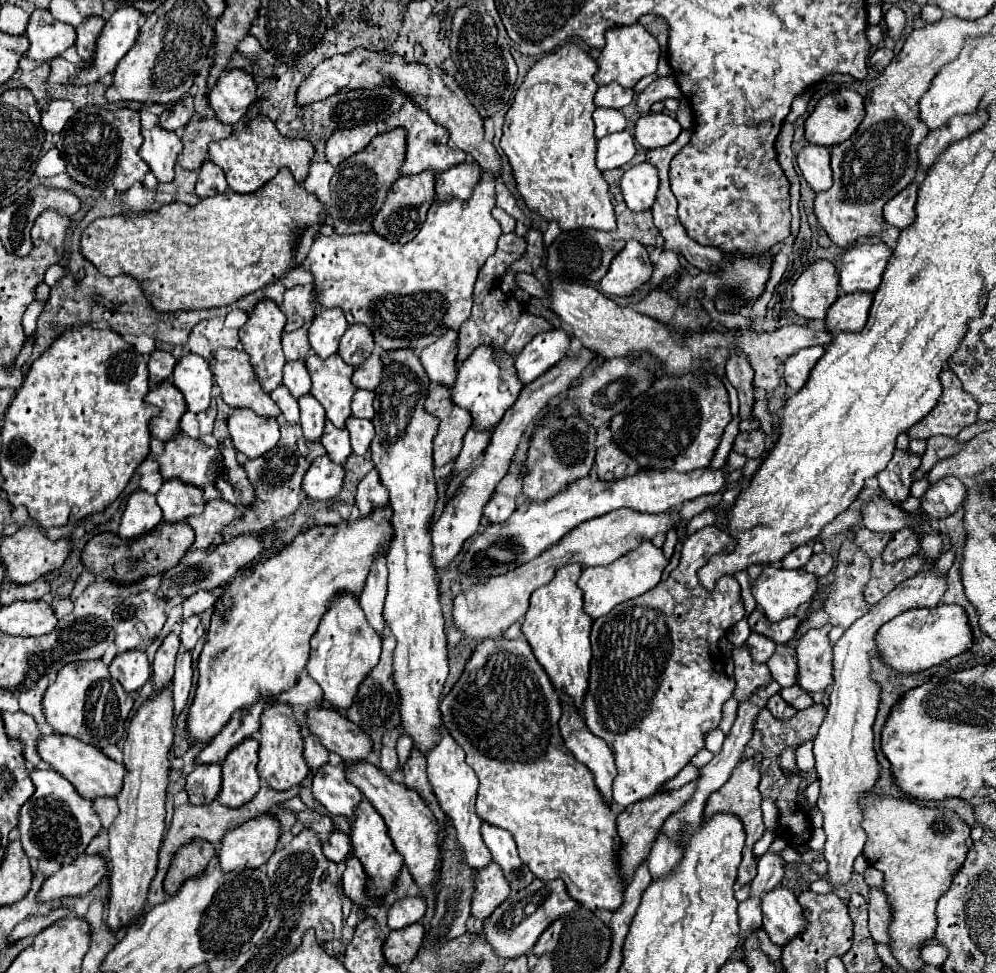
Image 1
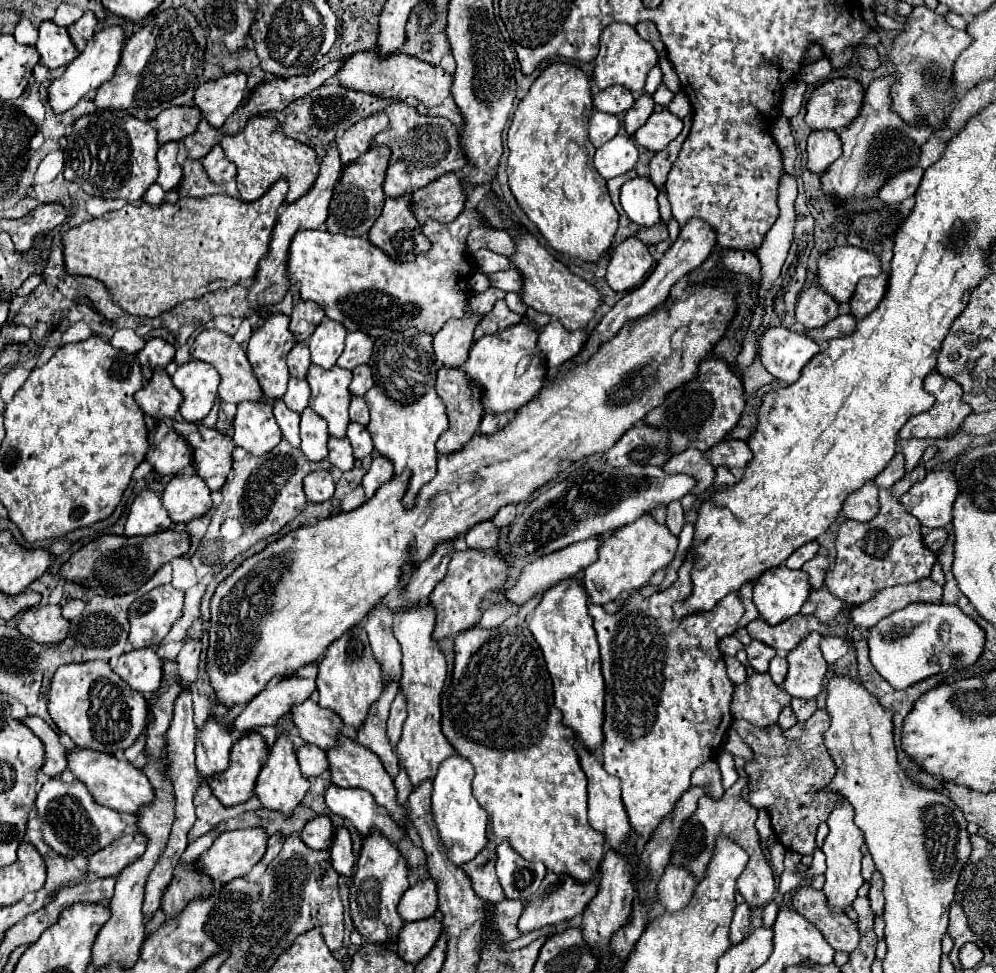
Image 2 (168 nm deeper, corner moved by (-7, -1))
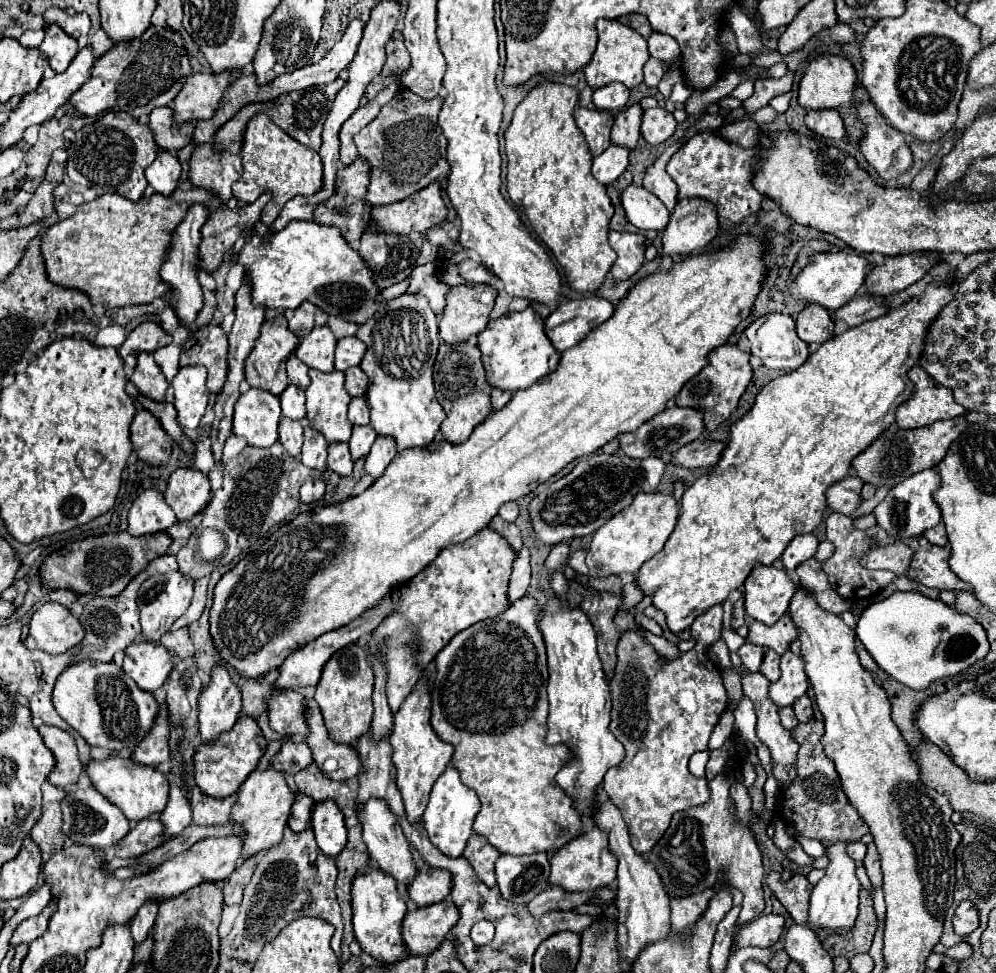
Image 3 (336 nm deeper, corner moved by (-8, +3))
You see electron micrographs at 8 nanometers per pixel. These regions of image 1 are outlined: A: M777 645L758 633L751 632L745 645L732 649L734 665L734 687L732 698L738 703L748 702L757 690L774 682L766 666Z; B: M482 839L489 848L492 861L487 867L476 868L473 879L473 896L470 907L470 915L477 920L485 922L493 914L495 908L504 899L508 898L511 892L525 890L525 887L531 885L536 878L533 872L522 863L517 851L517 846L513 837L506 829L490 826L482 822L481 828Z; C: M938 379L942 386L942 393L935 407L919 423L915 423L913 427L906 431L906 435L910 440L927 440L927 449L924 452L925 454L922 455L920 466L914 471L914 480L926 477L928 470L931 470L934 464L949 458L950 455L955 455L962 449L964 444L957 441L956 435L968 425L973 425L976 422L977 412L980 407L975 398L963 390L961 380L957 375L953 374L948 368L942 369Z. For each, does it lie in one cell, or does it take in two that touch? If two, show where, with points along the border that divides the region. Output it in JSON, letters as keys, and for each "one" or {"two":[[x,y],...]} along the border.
{"A":{"two":[[744,646],[749,656],[755,662],[765,663]]},"B":{"two":[[492,861],[500,867],[501,873],[512,891]]},"C":{"two":[[955,438],[934,435],[927,440]]}}

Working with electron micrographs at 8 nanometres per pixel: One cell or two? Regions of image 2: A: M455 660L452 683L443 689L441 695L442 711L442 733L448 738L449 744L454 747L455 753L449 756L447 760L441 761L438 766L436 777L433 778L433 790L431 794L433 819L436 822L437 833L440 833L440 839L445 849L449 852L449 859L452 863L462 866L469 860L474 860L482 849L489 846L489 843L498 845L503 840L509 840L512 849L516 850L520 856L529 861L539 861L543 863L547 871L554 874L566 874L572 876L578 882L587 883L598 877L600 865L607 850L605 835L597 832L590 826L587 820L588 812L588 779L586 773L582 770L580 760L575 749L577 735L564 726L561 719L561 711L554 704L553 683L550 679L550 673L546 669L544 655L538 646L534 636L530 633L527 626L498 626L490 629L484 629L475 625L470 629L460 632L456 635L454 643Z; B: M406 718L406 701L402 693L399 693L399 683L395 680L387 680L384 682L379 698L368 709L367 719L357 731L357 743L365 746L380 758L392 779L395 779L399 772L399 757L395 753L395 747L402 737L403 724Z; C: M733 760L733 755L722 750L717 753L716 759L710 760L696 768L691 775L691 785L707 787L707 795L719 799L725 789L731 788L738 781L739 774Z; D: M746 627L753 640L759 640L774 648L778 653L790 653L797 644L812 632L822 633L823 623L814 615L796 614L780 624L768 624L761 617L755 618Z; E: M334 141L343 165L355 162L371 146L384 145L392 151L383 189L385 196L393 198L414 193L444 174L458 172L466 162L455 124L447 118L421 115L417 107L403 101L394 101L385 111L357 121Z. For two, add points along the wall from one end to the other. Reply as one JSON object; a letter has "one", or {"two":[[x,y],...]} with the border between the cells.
{"A":{"two":[[455,753],[466,758],[473,768],[472,794],[487,814],[486,836],[489,842]]},"B":{"two":[[399,693],[391,702],[386,720],[386,735],[389,744],[394,749]]},"C":{"two":[[716,759],[721,777],[719,782],[724,789]]},"D":"one","E":{"two":[[385,111],[384,113],[388,121],[371,140],[371,145]]}}

